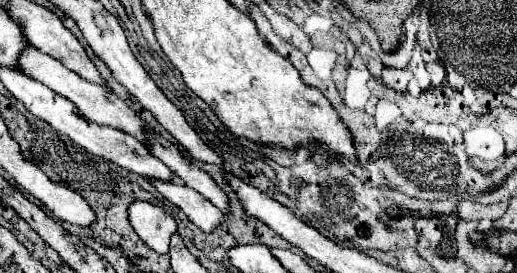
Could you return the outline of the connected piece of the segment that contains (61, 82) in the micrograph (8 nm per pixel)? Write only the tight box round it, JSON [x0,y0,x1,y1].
[19,47,153,143]

